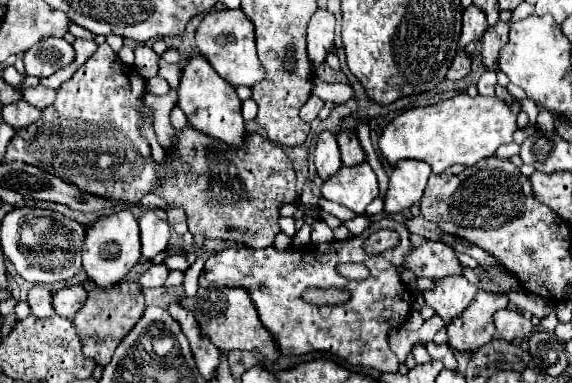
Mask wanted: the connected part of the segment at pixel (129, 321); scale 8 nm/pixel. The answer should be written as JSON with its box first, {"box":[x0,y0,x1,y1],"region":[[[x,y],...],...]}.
{"box":[74,260,152,366],"region":[[[142,260],[136,264],[136,268],[128,274],[128,280],[124,284],[118,284],[116,288],[100,288],[92,284],[92,280],[84,280],[82,286],[88,292],[88,298],[80,312],[74,316],[74,328],[78,332],[78,338],[82,342],[82,352],[86,358],[92,358],[96,364],[106,366],[116,350],[116,346],[122,342],[122,338],[134,328],[134,324],[142,318],[146,304],[144,304],[144,294],[138,284],[138,278],[152,266],[150,260]]]}

